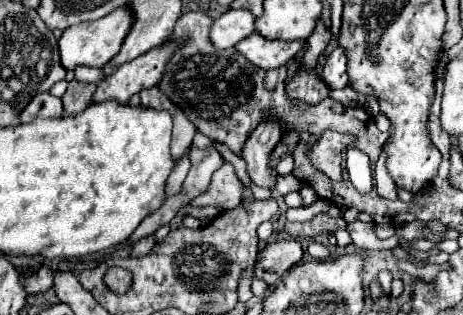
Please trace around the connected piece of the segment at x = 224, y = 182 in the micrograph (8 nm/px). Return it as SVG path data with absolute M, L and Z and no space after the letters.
M225 163L219 171L215 171L207 195L199 195L199 199L193 199L193 205L213 205L219 209L219 213L223 213L237 207L242 199L243 183L237 179L233 167Z

